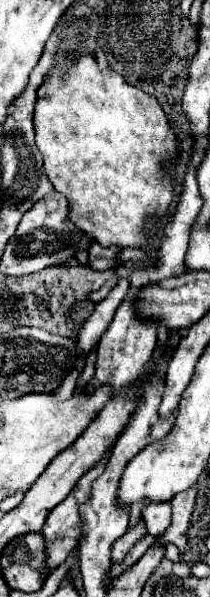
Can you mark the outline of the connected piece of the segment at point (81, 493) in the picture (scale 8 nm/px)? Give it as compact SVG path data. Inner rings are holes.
M105 456L95 468L91 468L91 470L89 470L89 472L77 482L77 486L71 490L71 494L69 494L61 504L57 504L57 506L51 510L51 514L47 516L45 526L43 526L43 530L41 530L43 540L45 540L45 554L47 554L47 560L45 560L45 574L43 574L43 578L47 578L47 576L49 576L59 564L63 564L65 558L69 556L69 552L77 546L77 540L79 540L79 536L81 536L81 528L83 528L83 524L81 524L81 516L79 516L79 506L89 498L91 482L93 482L97 476L103 474L105 462L107 462L107 456Z

